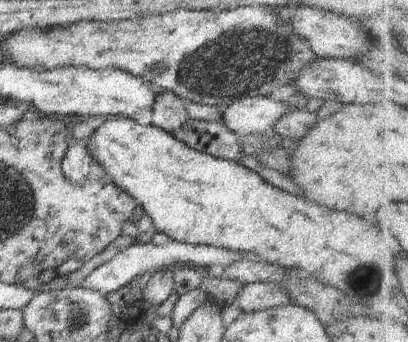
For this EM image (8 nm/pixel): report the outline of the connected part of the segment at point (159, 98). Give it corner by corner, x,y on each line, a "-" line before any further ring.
171,91
156,93
152,111
152,123
150,125
172,135
181,131
185,127
187,119
190,119
180,97

